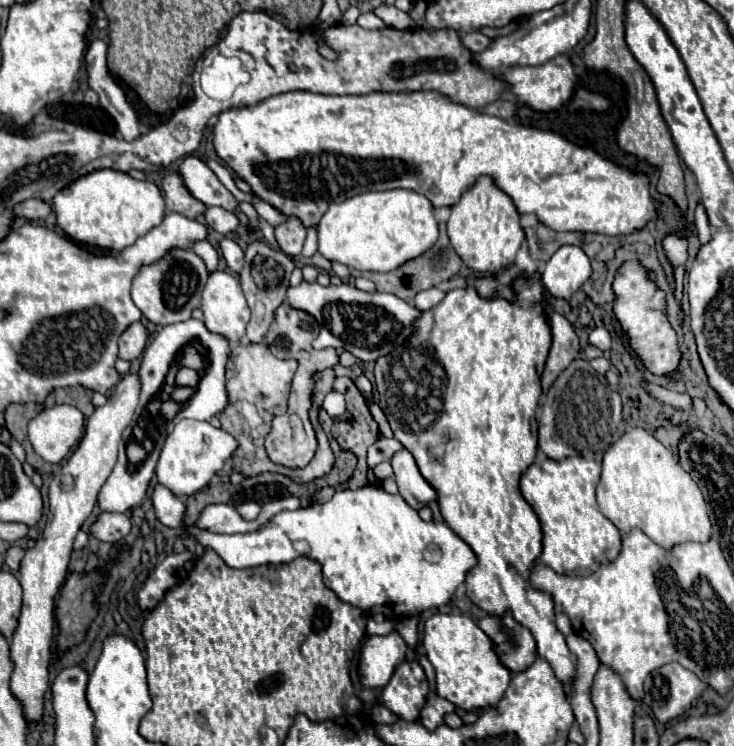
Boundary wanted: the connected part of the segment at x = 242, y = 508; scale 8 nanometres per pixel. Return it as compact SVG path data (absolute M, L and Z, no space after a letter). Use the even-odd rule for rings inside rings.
M245 501L245 503L241 503L241 505L237 507L237 511L239 511L239 515L243 515L243 519L251 521L251 519L255 519L255 517L259 515L261 507L259 507L259 503L255 503L255 501Z

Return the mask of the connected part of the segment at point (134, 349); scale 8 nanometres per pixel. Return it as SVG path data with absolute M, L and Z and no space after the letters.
M137 321L131 327L127 327L127 331L119 339L119 359L133 361L133 359L141 357L141 353L145 349L145 343L147 343L147 331Z

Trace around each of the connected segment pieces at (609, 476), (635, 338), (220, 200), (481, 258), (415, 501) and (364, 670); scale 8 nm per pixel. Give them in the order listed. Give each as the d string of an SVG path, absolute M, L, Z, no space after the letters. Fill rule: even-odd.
M643 429L627 431L607 449L597 485L597 503L621 533L641 529L667 551L687 541L707 543L711 539L711 519L697 483L679 467L671 451Z
M635 261L625 263L617 271L613 291L617 295L615 315L621 323L621 329L627 333L629 345L637 353L637 357L641 359L643 367L655 375L675 373L679 367L679 357L681 357L679 349L677 349L677 337L665 317L663 293L651 281L647 281L645 269Z
M195 155L185 157L179 163L177 173L181 175L187 191L195 199L205 203L207 207L217 205L217 207L235 211L237 199L223 187L223 183L217 179L217 175L199 157L195 157Z
M481 177L475 187L463 193L459 203L451 207L447 233L453 249L469 269L491 275L515 263L515 255L525 239L513 201L501 189L497 189L489 177Z
M399 449L391 457L391 465L393 465L395 481L399 485L399 495L411 507L421 509L423 505L435 501L435 491L431 491L431 485L423 479L413 455L407 449Z
M397 631L391 635L373 635L365 641L361 649L361 681L367 687L385 687L397 669L403 663L407 645Z

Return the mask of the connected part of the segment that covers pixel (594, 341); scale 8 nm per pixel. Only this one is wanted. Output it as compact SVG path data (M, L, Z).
M595 328L589 335L589 343L601 349L602 351L609 350L611 348L611 336L609 332L604 328Z

